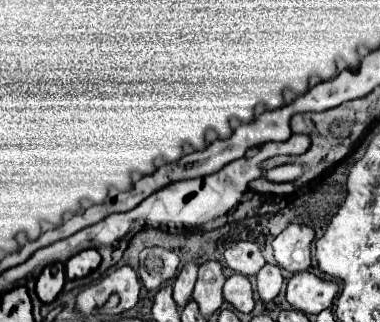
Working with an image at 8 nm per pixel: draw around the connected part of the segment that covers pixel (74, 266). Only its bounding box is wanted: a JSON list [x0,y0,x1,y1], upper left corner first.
[65,250,101,280]

